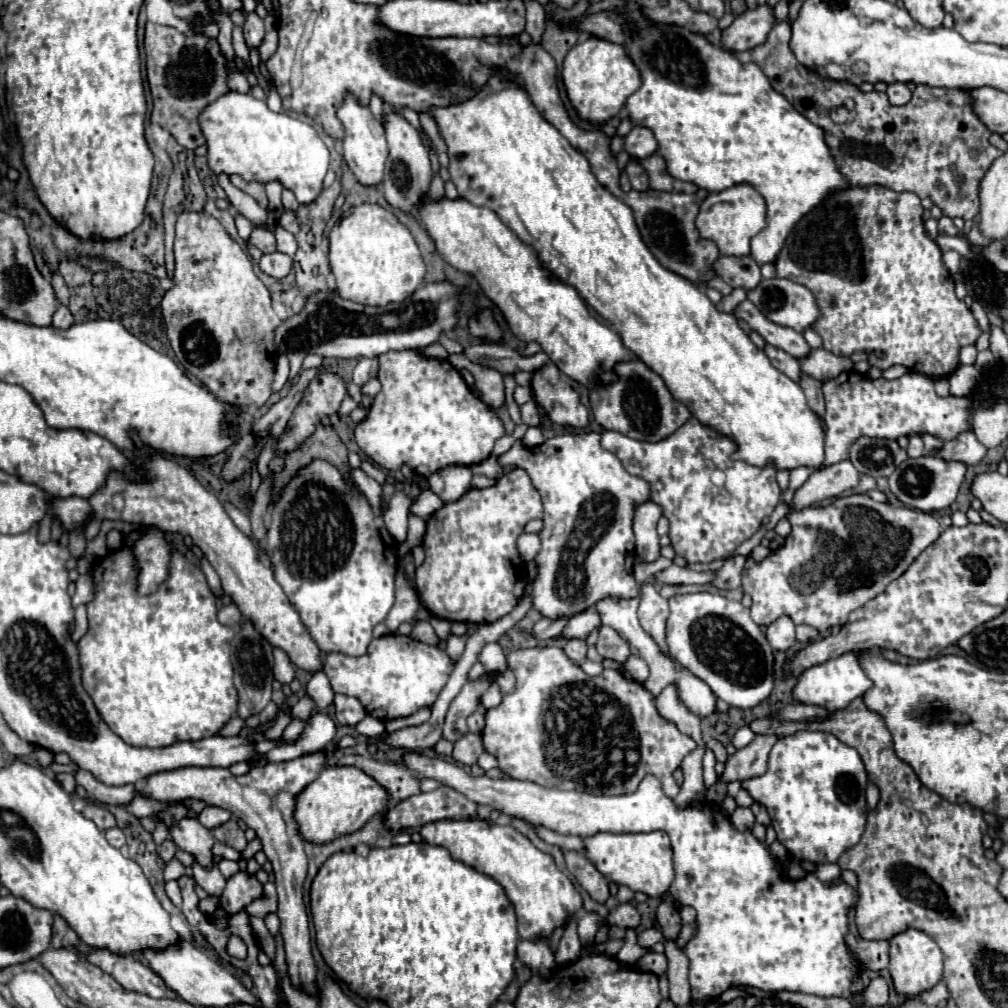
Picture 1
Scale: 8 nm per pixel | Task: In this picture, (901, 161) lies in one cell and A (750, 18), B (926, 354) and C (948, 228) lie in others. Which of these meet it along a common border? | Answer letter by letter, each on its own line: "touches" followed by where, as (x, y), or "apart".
A: touches (760, 43)
B: touches (889, 189)
C: touches (949, 217)

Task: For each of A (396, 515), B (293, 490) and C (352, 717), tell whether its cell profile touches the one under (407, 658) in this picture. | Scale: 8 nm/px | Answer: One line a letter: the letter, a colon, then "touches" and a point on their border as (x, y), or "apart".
A: apart
B: touches (351, 655)
C: touches (354, 697)

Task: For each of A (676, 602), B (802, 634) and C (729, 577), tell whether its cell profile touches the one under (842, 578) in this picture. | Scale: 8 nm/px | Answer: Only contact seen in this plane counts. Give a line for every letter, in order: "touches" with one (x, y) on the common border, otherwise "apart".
A: touches (753, 620)
B: touches (811, 627)
C: touches (742, 571)

